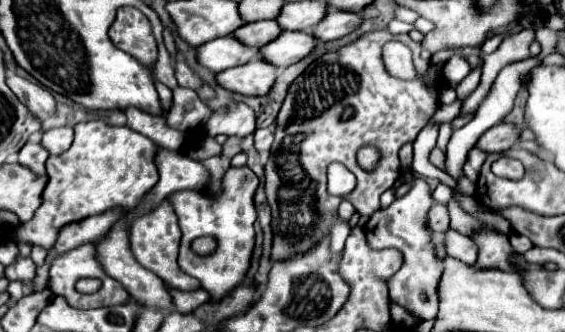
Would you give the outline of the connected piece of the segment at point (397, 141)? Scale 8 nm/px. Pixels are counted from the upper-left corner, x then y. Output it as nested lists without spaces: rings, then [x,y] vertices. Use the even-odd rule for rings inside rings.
[[[385,30],[365,32],[351,44],[341,46],[335,52],[327,52],[315,62],[307,66],[307,70],[293,80],[289,86],[287,98],[277,116],[277,132],[271,148],[271,158],[265,166],[265,194],[267,204],[271,206],[271,228],[273,228],[273,246],[271,246],[271,262],[289,262],[295,256],[303,256],[311,252],[327,234],[335,220],[335,208],[339,206],[339,198],[327,192],[327,166],[331,162],[341,162],[357,176],[357,188],[345,196],[352,202],[361,216],[370,217],[379,208],[379,196],[395,184],[401,176],[399,150],[403,144],[413,142],[421,128],[429,122],[429,118],[437,110],[437,98],[421,80],[399,80],[387,74],[381,60],[381,46],[389,40],[399,40],[407,44],[413,52],[413,64],[419,74],[425,72],[429,62],[421,60],[421,46],[413,42],[407,34],[389,34]],[[363,146],[375,146],[381,154],[379,162],[371,172],[363,170],[357,162],[357,152]]]

